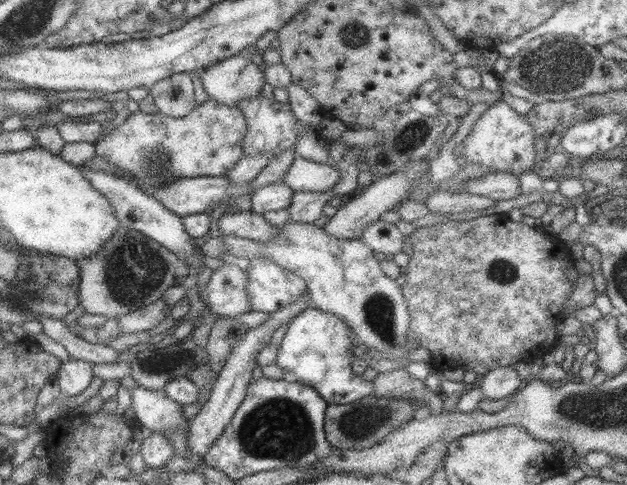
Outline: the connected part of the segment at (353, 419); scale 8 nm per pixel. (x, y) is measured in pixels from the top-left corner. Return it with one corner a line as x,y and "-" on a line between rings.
367,396
350,404
327,404
323,428
327,442
334,448
366,449
380,443
390,431
413,418
414,411
420,408
412,399

